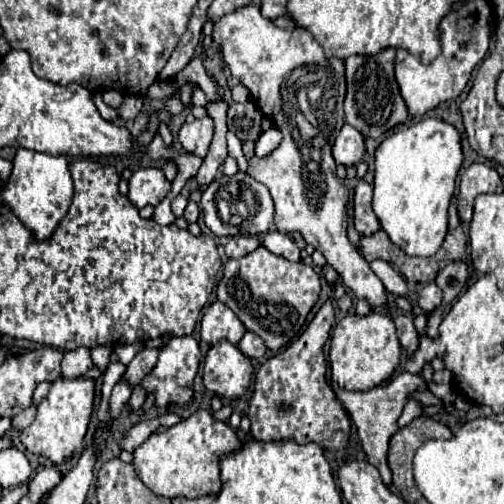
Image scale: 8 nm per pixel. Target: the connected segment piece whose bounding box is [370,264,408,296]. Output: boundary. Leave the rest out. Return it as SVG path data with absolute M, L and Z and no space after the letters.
M370 264L370 268L382 280L382 284L388 292L392 292L396 296L404 296L408 292L406 282L402 280L402 276L396 270L392 270L390 264Z

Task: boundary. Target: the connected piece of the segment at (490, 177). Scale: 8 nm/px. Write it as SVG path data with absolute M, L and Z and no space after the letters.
M474 162L462 172L460 180L460 196L458 196L458 214L462 224L470 224L472 220L472 206L474 198L482 192L500 192L502 180L500 174L488 166Z

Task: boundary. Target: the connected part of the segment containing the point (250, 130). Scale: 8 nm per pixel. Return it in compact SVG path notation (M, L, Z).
M252 100L228 106L228 130L232 130L238 136L238 140L258 142L260 122L262 122L262 112Z

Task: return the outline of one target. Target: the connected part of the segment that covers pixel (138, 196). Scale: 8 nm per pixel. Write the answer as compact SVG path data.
M138 168L130 178L128 198L136 208L144 208L148 204L158 206L170 190L172 184L160 168Z

